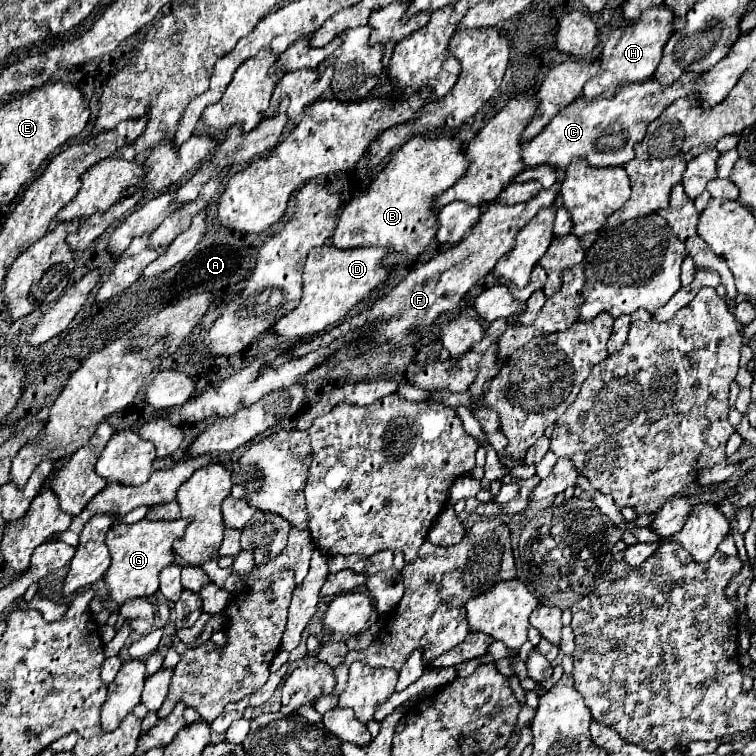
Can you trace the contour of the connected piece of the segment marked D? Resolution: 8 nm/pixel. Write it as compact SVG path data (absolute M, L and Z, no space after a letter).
M334 245L314 247L304 265L304 289L302 299L296 309L284 315L272 331L276 335L300 339L308 335L318 335L324 329L338 325L344 315L362 299L370 297L388 277L388 269L380 265L382 257L386 255L386 247L372 247L372 249L336 249Z

